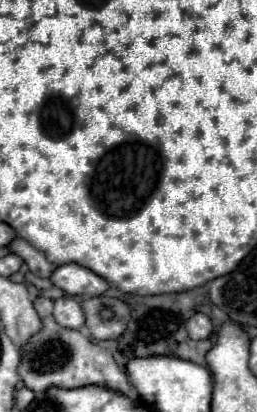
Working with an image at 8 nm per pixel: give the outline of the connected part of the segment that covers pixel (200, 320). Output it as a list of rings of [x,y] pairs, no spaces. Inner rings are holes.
[[[197,312],[187,320],[187,332],[189,332],[189,338],[193,338],[193,340],[207,340],[213,332],[213,324],[211,324],[209,316]]]

